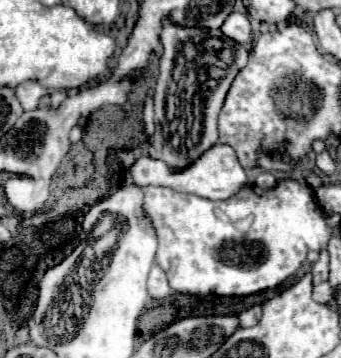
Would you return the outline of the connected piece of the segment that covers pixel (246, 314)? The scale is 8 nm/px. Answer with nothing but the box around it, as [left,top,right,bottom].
[239,305,261,327]

